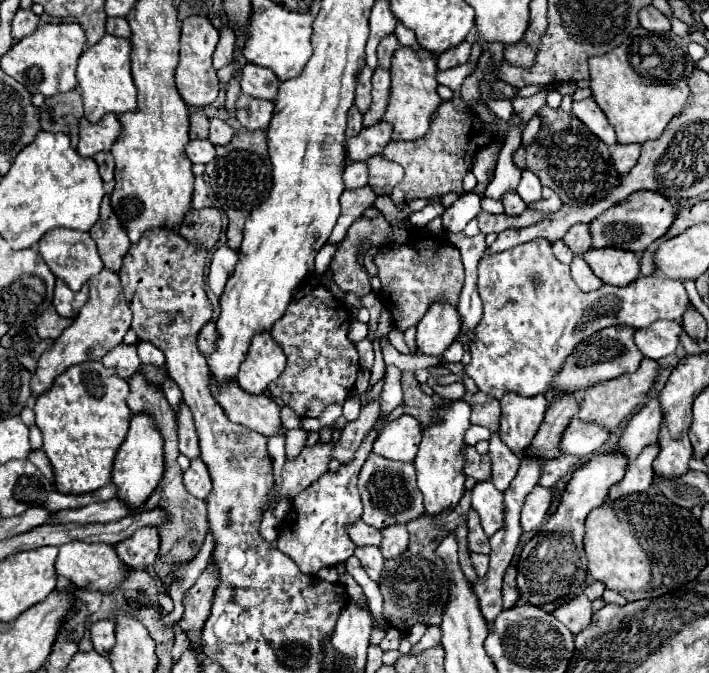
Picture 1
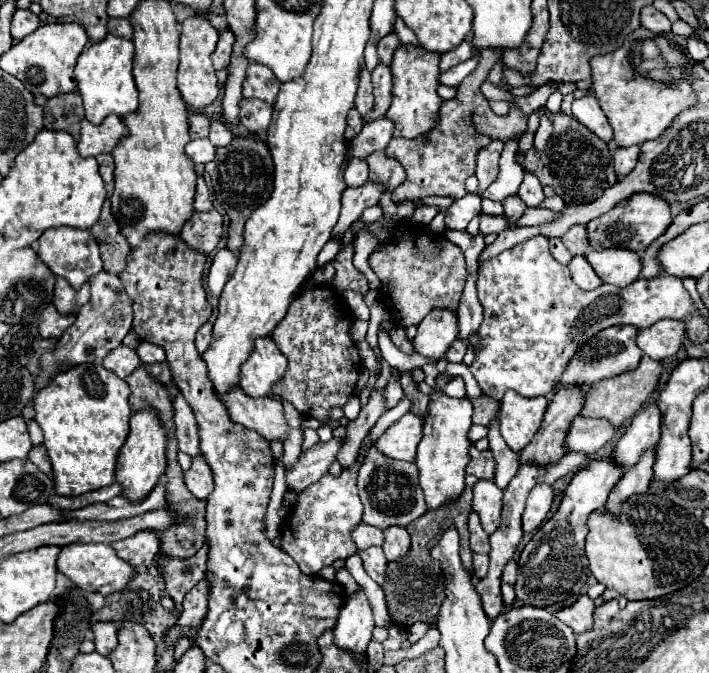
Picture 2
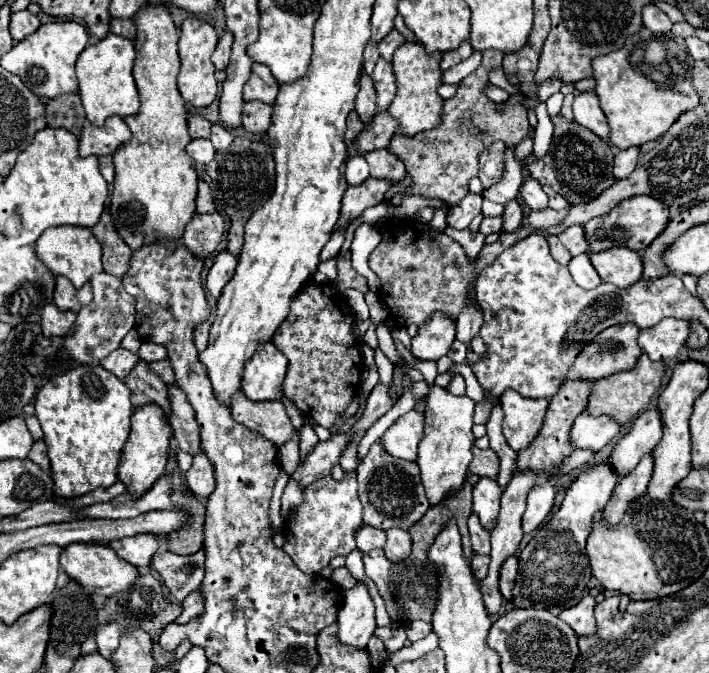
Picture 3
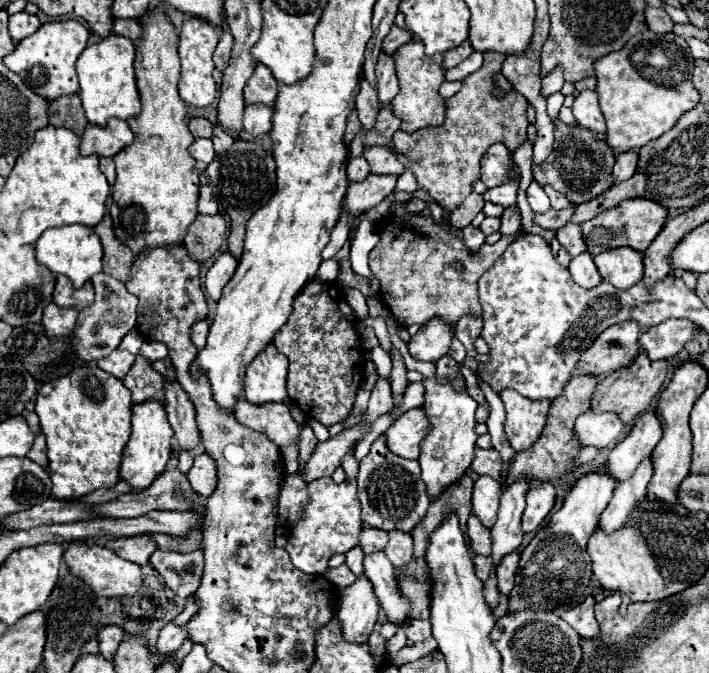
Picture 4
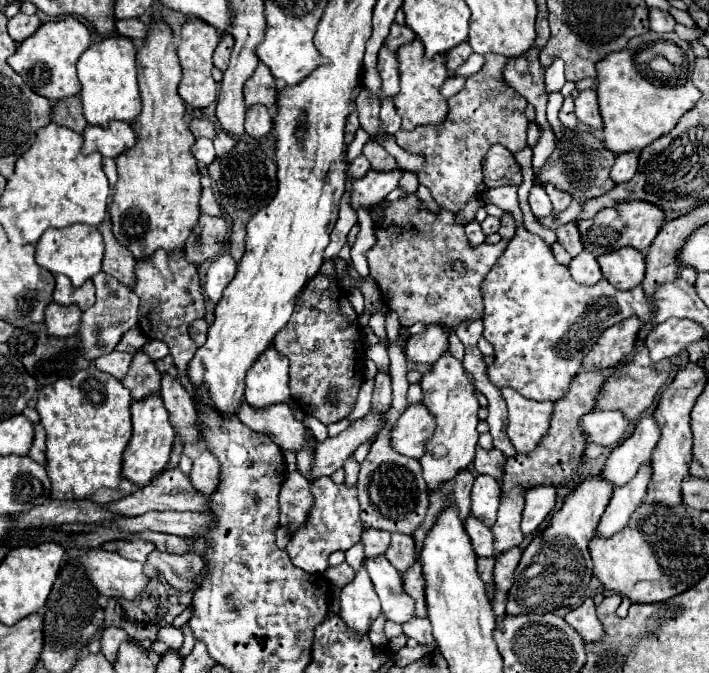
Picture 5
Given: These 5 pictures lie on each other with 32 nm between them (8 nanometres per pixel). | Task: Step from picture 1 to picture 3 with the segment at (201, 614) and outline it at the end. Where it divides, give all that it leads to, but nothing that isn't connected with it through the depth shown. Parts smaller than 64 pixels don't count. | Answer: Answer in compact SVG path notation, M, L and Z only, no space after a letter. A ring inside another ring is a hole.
M196 588L194 592L190 592L184 602L182 602L182 614L178 616L176 624L188 624L190 620L198 618L202 612L204 612L204 598L202 598L202 592L200 588Z

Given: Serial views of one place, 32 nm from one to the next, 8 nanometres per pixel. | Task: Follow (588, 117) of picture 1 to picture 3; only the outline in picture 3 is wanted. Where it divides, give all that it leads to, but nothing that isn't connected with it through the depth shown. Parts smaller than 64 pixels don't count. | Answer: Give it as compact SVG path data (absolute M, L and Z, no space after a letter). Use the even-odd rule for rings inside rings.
M584 92L584 94L576 96L576 100L572 104L572 110L574 110L574 120L578 124L590 128L602 140L608 140L610 126L608 126L608 120L606 120L604 112L600 110L598 96L594 92Z

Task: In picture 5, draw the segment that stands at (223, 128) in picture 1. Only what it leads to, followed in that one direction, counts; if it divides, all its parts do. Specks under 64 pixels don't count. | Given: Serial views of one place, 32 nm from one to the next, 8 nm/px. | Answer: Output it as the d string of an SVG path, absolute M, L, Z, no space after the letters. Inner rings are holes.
M216 130L216 136L214 136L214 150L216 150L216 156L224 156L232 150L234 146L234 138L228 136L224 130Z

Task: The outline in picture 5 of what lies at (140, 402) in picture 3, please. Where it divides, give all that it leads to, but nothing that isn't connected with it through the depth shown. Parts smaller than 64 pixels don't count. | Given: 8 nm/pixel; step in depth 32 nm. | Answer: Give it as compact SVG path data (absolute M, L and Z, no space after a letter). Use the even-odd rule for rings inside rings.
M138 352L122 384L132 392L134 400L142 400L146 396L160 394L160 380L162 374L154 368L154 362L150 362L144 352Z

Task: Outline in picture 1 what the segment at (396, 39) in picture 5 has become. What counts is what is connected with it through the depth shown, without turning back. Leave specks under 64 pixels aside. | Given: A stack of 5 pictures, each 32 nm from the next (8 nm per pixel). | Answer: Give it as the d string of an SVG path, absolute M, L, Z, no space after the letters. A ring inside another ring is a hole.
M388 36L380 42L380 46L378 46L378 68L386 68L386 70L390 68L390 58L398 46L400 44L398 44L396 36Z

